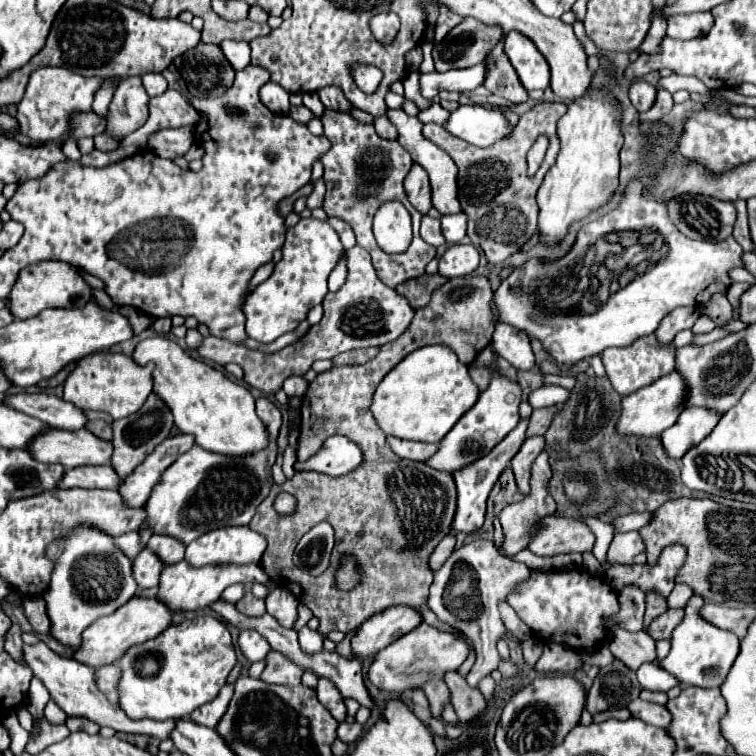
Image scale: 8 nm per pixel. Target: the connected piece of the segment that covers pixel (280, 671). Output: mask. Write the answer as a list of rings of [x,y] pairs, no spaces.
[[[267,654],[267,666],[261,672],[261,680],[267,684],[287,684],[287,686],[297,686],[301,682],[303,670],[297,670],[291,662],[285,662],[281,654]]]

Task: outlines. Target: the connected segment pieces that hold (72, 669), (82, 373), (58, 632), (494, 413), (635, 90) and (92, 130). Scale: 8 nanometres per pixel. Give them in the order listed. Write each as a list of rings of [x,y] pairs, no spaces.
[[[37,642],[33,646],[23,646],[23,666],[29,668],[33,672],[35,678],[39,678],[45,688],[49,690],[51,698],[59,704],[61,710],[65,710],[67,716],[83,716],[89,718],[93,722],[97,722],[99,726],[109,726],[117,732],[127,732],[127,734],[147,734],[147,736],[155,736],[159,740],[169,738],[169,730],[173,728],[175,720],[165,720],[165,722],[157,722],[157,720],[131,720],[125,718],[125,714],[119,710],[117,704],[111,704],[105,694],[101,694],[93,682],[93,670],[73,658],[65,658],[55,654],[53,650],[47,648],[47,644]]]
[[[89,354],[75,362],[73,372],[65,380],[63,400],[81,410],[101,410],[113,416],[113,420],[135,414],[149,394],[153,392],[153,376],[149,368],[141,368],[125,354]]]
[[[91,524],[75,526],[65,538],[51,542],[47,548],[45,554],[53,562],[49,590],[43,594],[51,620],[49,632],[63,646],[77,650],[81,646],[81,632],[87,626],[105,614],[113,614],[139,590],[131,570],[133,562],[115,546],[113,536]]]
[[[487,346],[485,350],[481,350],[481,354],[475,360],[479,366],[485,366],[491,370],[491,382],[487,386],[485,392],[479,394],[479,400],[475,402],[473,408],[469,408],[463,418],[457,422],[457,426],[453,426],[453,430],[439,442],[439,450],[425,462],[427,466],[433,466],[439,472],[457,472],[469,464],[473,464],[475,460],[483,458],[487,452],[491,452],[519,422],[519,404],[523,400],[523,392],[521,386],[505,376],[499,374],[495,362],[497,356],[493,352],[493,346]]]
[[[643,78],[635,80],[629,86],[629,100],[637,108],[637,112],[647,112],[655,102],[655,94],[657,94],[657,88],[647,84]]]
[[[75,114],[73,116],[73,130],[71,138],[81,138],[81,136],[95,136],[105,130],[105,118],[99,118],[97,114]]]

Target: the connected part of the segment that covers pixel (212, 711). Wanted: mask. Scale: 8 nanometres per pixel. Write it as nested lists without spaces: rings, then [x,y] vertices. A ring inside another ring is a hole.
[[[225,684],[219,692],[219,696],[203,706],[199,706],[193,714],[191,714],[191,720],[201,724],[201,726],[207,726],[207,728],[215,728],[217,722],[221,720],[221,716],[225,714],[229,702],[231,702],[231,696],[233,696],[233,686],[231,684]]]

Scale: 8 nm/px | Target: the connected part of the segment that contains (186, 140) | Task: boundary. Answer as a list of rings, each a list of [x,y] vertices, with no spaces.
[[[183,126],[175,130],[157,130],[147,138],[147,150],[153,150],[159,158],[183,156],[193,144],[193,128]]]

